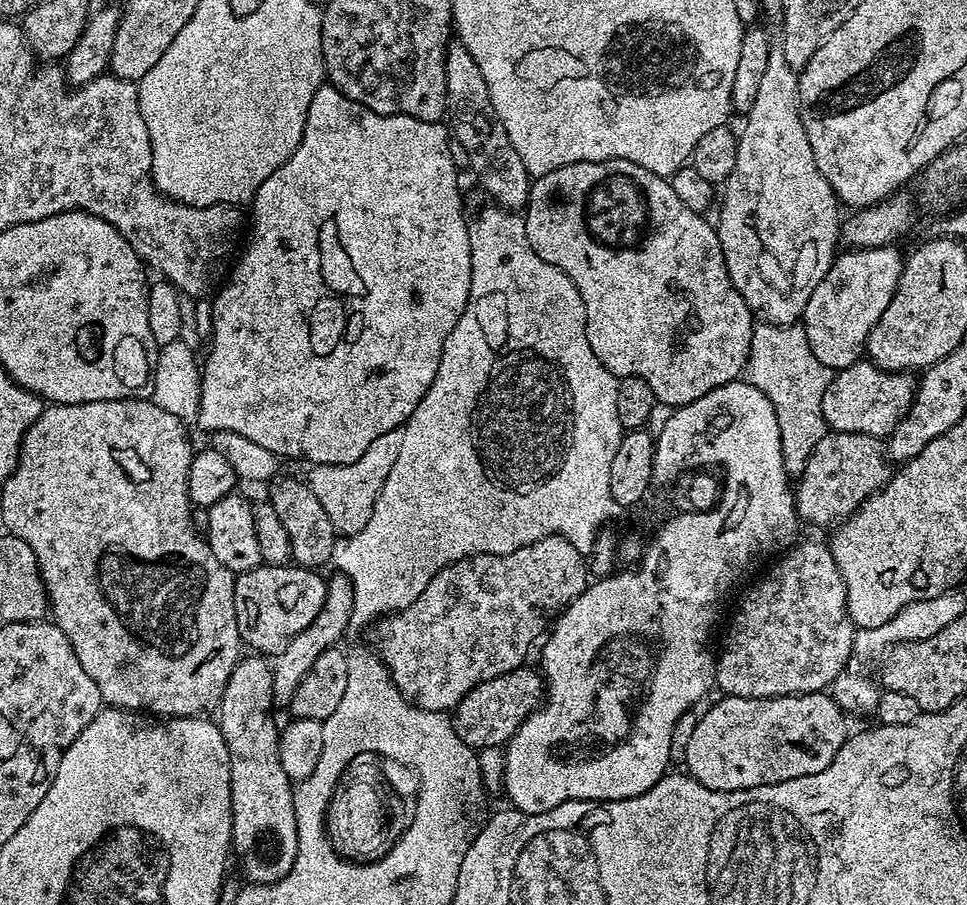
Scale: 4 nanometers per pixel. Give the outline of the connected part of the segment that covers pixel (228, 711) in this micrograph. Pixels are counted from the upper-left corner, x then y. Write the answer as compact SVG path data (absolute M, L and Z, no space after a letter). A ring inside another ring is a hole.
M260 654L245 655L234 666L218 705L218 729L230 762L232 846L248 884L273 884L294 866L298 828L294 818L293 781L286 778L278 758L280 728L272 717L272 669Z

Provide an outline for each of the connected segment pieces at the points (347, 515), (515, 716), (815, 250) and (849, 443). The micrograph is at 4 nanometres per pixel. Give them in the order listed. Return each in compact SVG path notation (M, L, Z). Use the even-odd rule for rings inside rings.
M395 428L387 434L376 438L363 451L358 461L348 464L313 464L307 470L306 483L314 492L314 497L322 504L324 512L330 518L332 528L337 535L353 536L362 530L370 520L374 502L398 458L398 450L402 446L403 429Z
M521 666L512 672L503 672L474 686L461 698L451 713L452 729L466 746L477 750L500 748L516 733L518 726L540 707L546 696L543 675L535 667Z
M773 42L770 46L770 58L766 58L766 70L762 74L762 82L758 85L758 95L754 97L754 106L743 117L744 129L738 132L738 162L730 174L730 178L722 185L722 199L720 204L720 224L715 225L716 233L722 246L722 254L726 262L726 270L730 274L730 282L734 282L734 290L742 294L746 306L761 321L770 324L795 324L803 317L806 310L806 302L810 302L810 294L814 294L814 286L826 278L833 260L838 255L838 241L840 239L840 227L842 223L841 205L832 193L832 188L822 178L818 166L814 162L814 150L810 150L810 142L806 138L806 130L800 121L800 82L797 69L792 68L786 62L786 54L782 54L782 46Z
M829 431L822 442L814 446L814 454L810 454L806 470L795 485L796 515L803 523L805 520L820 528L827 524L835 526L853 516L862 502L879 492L892 477L893 471L885 441L881 437Z

